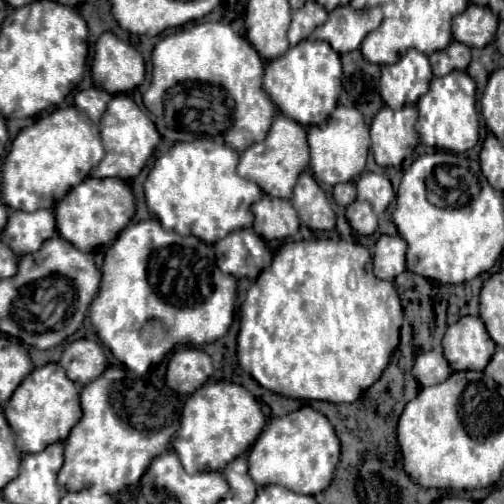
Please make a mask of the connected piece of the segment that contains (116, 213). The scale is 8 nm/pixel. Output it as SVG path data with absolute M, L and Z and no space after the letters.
M87 177L57 203L55 215L59 235L73 243L79 251L91 251L99 245L109 245L117 239L119 231L125 229L125 225L135 215L135 201L126 181L119 178Z

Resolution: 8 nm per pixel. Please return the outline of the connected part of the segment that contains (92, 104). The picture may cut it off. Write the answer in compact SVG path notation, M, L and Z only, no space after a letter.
M91 87L91 89L79 91L75 95L75 107L79 111L83 111L85 115L89 115L89 119L93 119L93 123L99 123L109 99L111 99L111 95L105 95L105 91Z

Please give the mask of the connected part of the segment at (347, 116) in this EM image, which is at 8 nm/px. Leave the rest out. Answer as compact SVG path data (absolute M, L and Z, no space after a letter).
M337 105L333 115L321 125L315 125L307 133L309 153L311 153L311 169L315 179L325 185L337 185L353 181L363 169L369 153L369 129L363 121L363 115L355 107Z

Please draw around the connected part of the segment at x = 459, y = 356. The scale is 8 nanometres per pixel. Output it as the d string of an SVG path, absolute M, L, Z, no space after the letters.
M467 315L447 327L443 347L451 371L483 371L497 345L489 337L483 321Z

